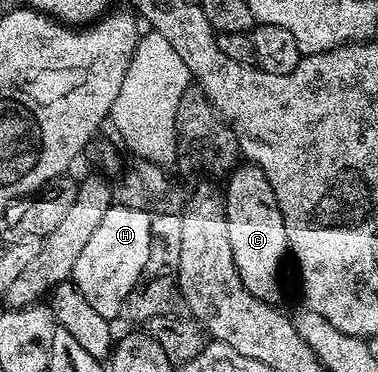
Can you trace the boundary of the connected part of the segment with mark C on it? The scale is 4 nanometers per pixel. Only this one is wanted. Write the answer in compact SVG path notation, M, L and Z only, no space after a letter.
M248 162L238 163L227 177L229 185L223 188L227 234L231 238L231 254L235 254L235 266L243 286L255 298L277 306L281 300L281 263L290 255L287 230L279 202L271 190L271 182L259 170L259 166Z

